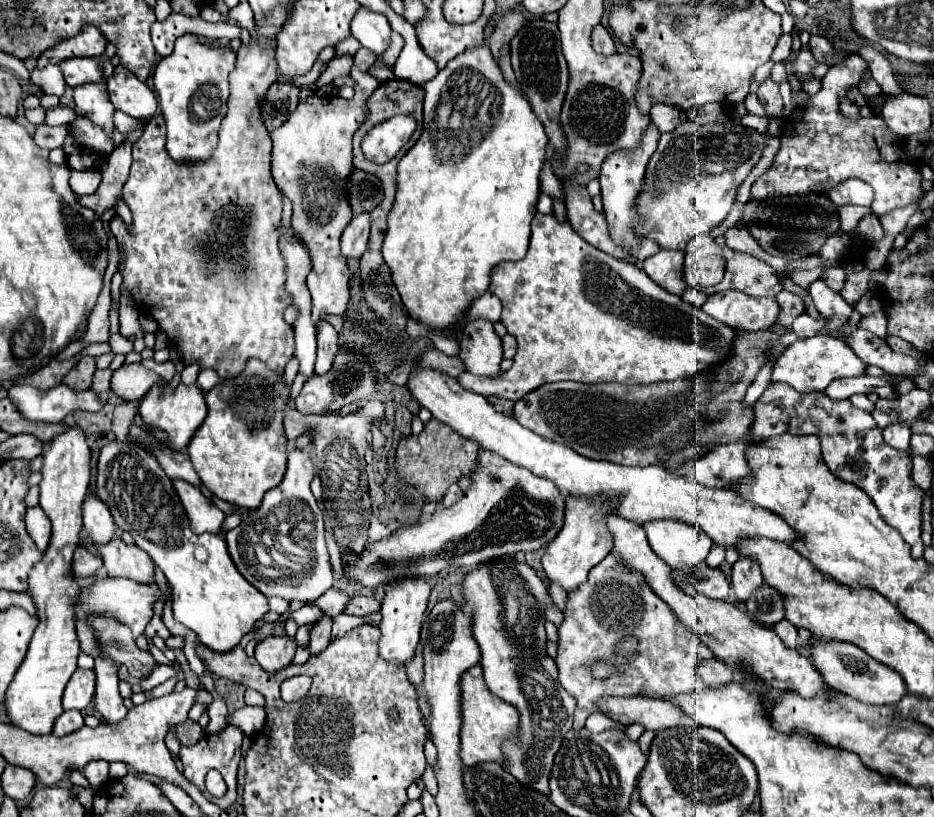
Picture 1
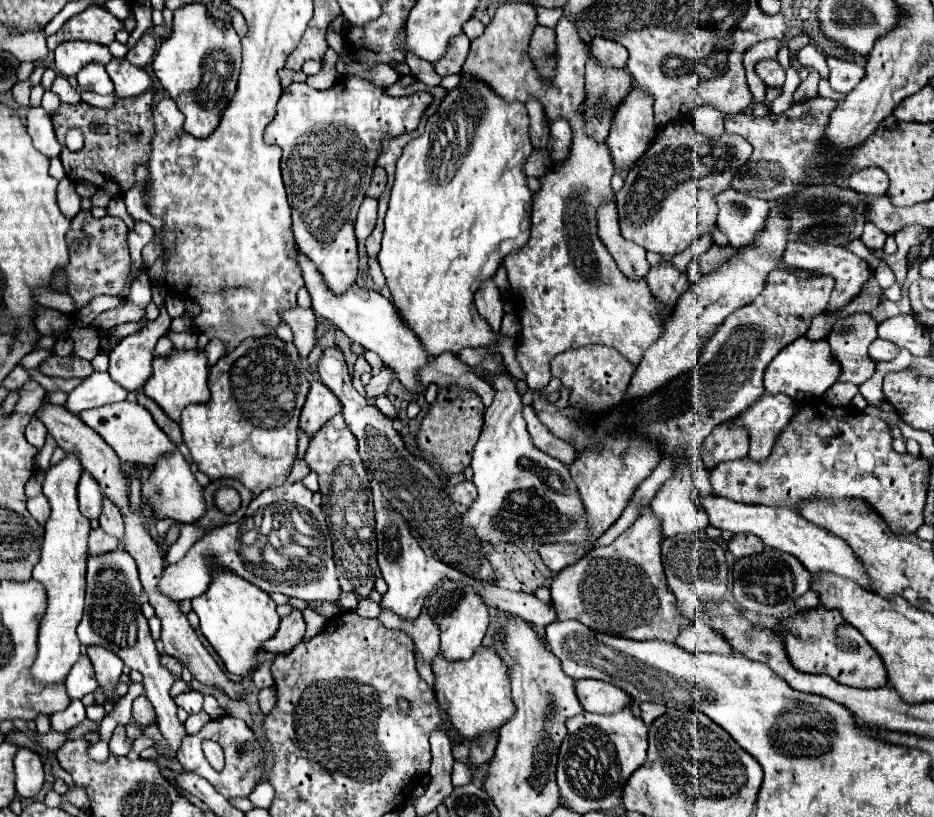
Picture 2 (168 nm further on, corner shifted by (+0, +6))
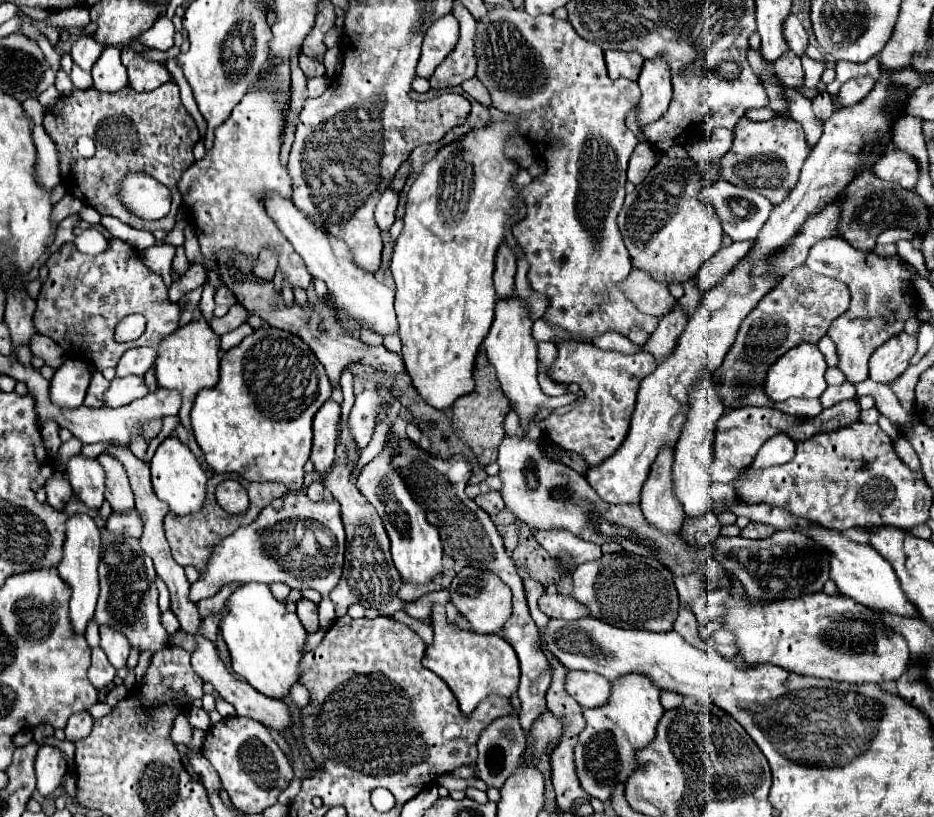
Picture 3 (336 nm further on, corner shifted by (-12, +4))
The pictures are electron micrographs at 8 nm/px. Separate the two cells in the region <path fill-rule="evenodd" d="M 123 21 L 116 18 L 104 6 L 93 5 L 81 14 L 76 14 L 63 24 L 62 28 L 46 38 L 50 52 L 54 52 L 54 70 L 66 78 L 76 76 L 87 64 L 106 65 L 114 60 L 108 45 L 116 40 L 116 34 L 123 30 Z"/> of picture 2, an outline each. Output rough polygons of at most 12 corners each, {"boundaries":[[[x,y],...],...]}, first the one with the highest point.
{"boundaries":[[[104,6],[76,14],[46,38],[50,52],[61,42],[109,45],[123,21]],[[61,42],[54,70],[66,78],[114,60],[108,45]]]}

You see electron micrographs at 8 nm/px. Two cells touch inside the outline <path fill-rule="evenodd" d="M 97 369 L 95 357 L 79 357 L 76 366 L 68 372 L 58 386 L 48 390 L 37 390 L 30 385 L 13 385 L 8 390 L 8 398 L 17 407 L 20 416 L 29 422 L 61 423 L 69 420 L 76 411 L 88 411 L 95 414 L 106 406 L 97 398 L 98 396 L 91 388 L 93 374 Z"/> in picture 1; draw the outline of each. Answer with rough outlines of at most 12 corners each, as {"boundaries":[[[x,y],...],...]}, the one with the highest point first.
{"boundaries":[[[79,357],[62,383],[77,393],[92,390],[95,357]],[[13,385],[8,398],[29,422],[61,423],[106,406],[92,390]]]}

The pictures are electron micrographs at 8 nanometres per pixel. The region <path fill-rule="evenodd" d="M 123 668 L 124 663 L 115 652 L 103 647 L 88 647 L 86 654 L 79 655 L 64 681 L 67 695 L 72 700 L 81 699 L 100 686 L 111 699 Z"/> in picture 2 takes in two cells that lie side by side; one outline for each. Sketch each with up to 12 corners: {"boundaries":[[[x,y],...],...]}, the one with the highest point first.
{"boundaries":[[[88,647],[100,688],[113,698],[124,663],[115,652]],[[80,654],[64,681],[70,699],[98,689],[93,663]]]}

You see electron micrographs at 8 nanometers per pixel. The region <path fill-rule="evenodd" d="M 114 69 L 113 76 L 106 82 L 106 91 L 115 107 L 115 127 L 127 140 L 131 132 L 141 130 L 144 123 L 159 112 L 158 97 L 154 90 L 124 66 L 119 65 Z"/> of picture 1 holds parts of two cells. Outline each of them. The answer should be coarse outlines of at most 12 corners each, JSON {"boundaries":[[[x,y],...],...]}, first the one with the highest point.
{"boundaries":[[[124,66],[106,91],[115,111],[144,122],[158,97]],[[115,111],[114,123],[127,140],[145,122]]]}

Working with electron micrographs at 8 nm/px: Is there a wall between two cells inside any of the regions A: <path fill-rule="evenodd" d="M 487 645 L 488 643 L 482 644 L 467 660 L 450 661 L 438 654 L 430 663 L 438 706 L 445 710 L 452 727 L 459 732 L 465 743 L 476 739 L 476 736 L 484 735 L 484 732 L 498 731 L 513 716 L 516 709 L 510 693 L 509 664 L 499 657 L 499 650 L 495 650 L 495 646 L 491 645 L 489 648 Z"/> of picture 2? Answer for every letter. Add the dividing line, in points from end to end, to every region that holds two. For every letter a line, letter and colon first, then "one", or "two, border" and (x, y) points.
A: one

